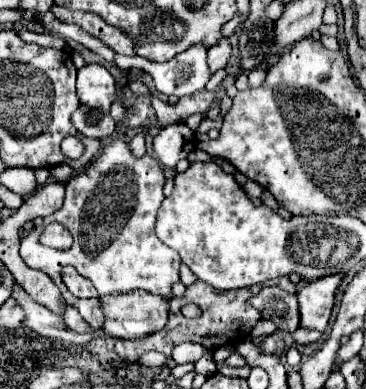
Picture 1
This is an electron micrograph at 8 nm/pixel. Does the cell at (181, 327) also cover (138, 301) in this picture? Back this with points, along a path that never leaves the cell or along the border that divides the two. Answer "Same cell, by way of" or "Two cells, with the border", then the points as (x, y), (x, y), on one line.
Two cells, with the border (138, 339), (143, 338), (144, 336), (152, 335), (154, 332), (159, 332), (168, 323), (169, 304), (167, 299)

